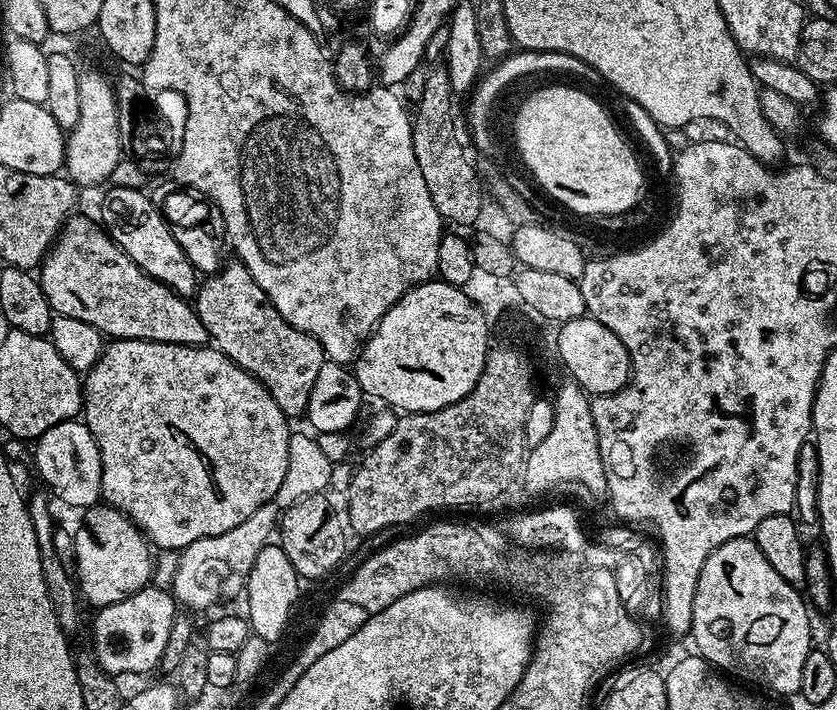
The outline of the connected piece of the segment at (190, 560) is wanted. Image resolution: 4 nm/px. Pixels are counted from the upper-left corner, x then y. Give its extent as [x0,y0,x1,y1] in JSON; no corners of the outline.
[171,502,278,612]

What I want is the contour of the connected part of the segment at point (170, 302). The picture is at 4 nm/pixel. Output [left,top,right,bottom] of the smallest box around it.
[38,214,210,348]

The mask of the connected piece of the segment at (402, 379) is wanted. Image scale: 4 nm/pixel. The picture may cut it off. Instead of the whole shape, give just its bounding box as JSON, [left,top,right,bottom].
[354,278,490,414]

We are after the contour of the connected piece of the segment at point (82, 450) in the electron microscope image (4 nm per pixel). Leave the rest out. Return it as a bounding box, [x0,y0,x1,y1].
[35,419,101,510]

